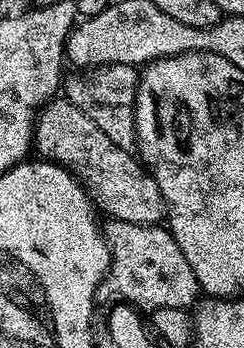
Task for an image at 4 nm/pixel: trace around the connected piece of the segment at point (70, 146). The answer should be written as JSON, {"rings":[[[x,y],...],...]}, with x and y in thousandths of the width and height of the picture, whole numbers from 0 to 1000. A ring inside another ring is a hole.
{"rings":[[[225,279],[156,319],[156,339],[139,351],[135,428],[160,431],[172,440],[160,445],[184,463],[225,466],[238,477],[283,489],[336,526],[336,537],[369,560],[389,595],[422,618],[451,615],[434,621],[455,629],[488,626],[525,644],[590,644],[594,649],[639,649],[668,635],[672,583],[656,529],[639,529],[611,489],[537,434],[475,425],[475,414],[459,414],[459,399],[381,351],[377,333],[344,333],[344,322],[328,322],[328,310],[311,310],[311,299],[283,293],[270,279]]]}

